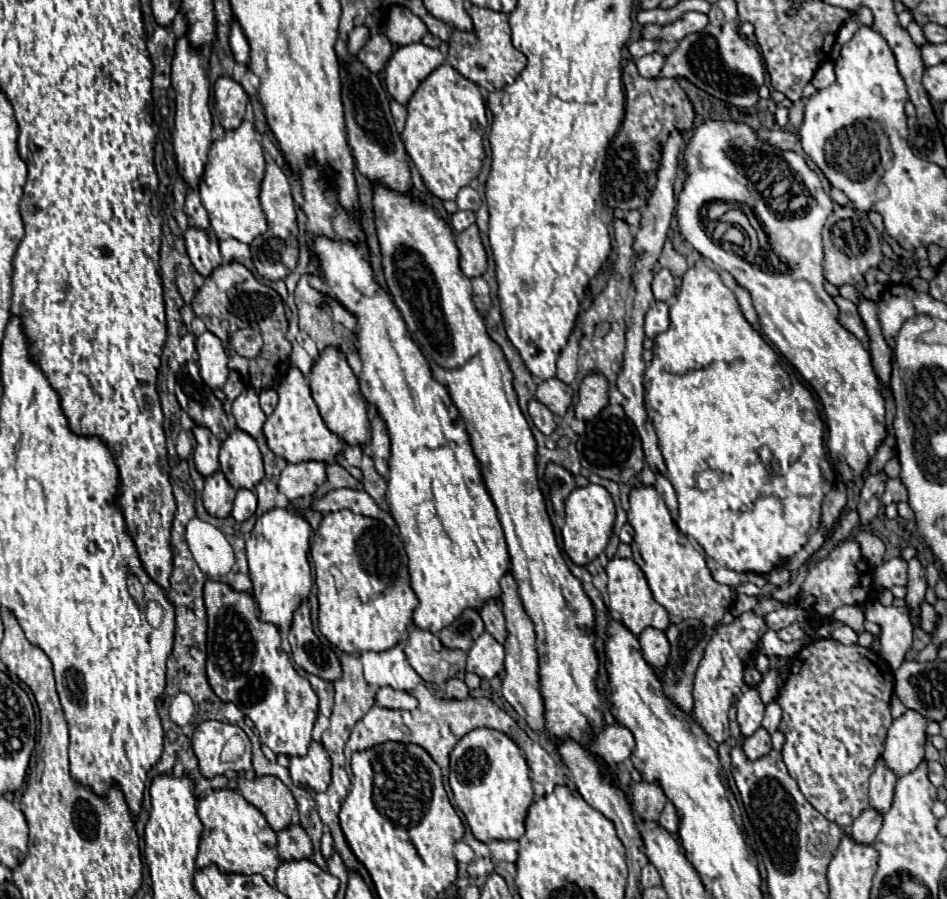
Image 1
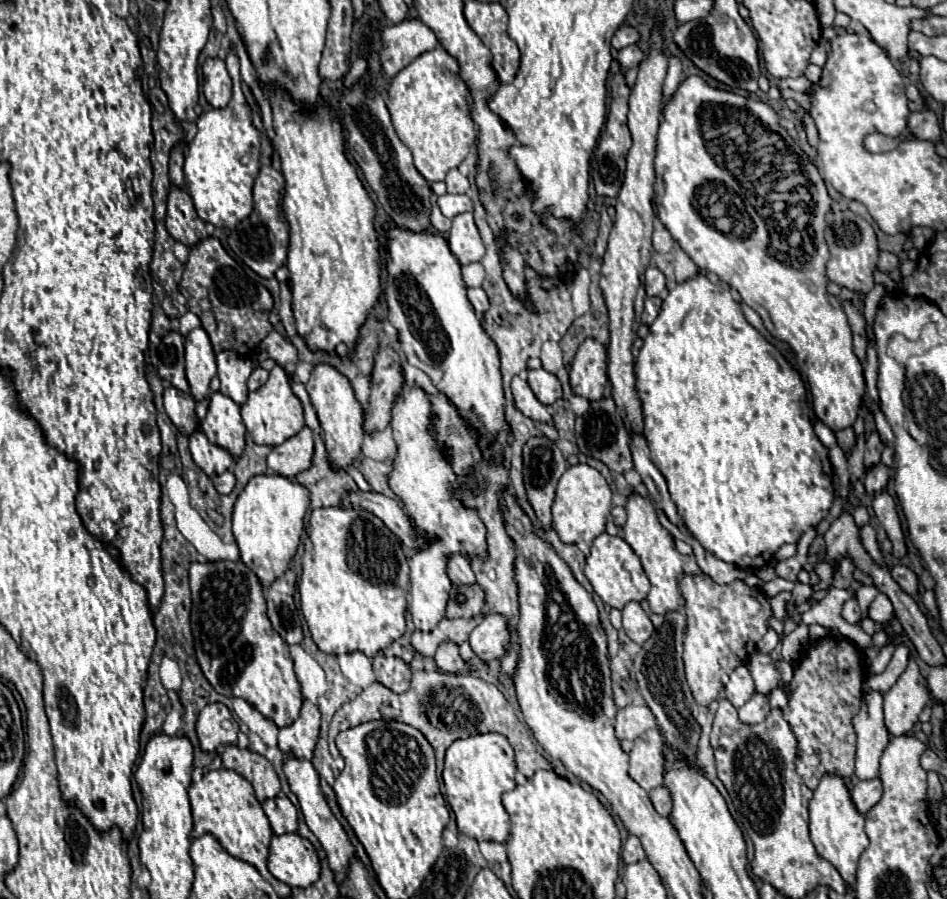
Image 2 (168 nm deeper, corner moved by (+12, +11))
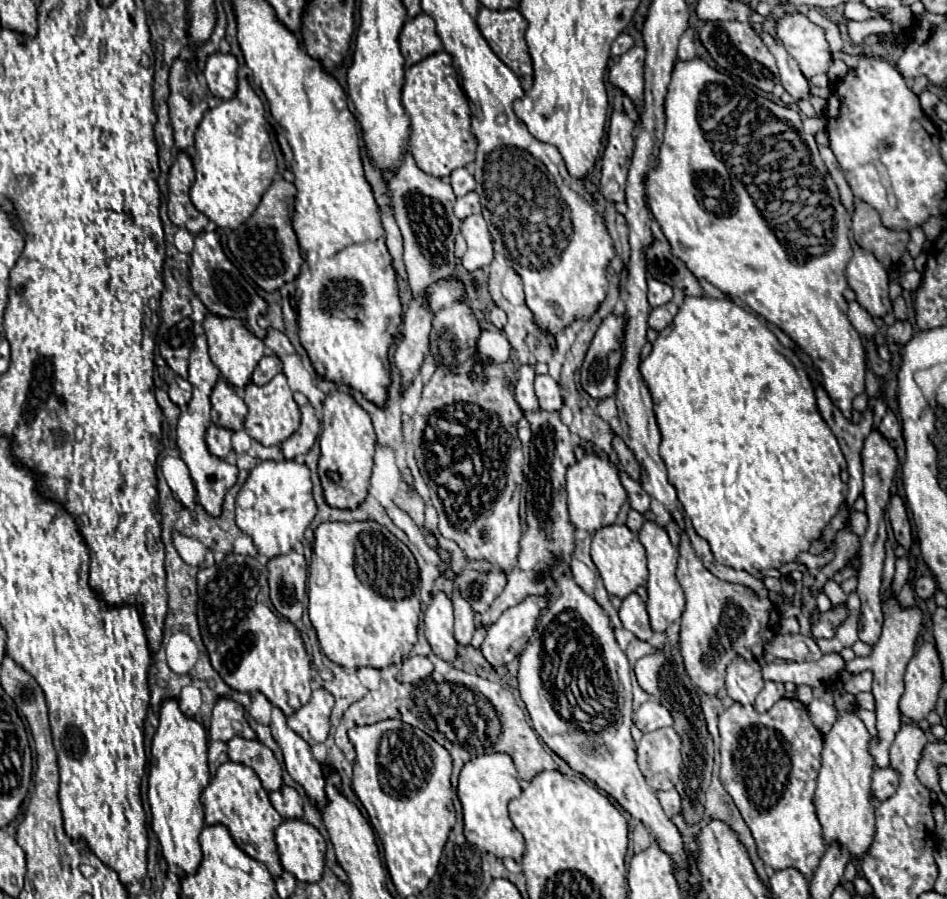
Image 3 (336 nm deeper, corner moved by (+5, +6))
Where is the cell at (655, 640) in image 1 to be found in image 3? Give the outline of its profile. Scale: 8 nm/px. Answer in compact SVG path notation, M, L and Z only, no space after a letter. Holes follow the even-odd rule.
M629 594L623 598L623 604L619 608L619 618L623 622L623 628L631 630L639 640L649 640L653 636L653 630L649 626L649 616L645 610L645 602L639 594Z

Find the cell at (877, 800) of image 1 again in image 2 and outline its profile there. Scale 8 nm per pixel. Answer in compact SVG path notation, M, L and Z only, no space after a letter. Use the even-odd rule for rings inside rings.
M866 691L862 709L854 717L854 729L856 729L856 735L858 735L858 743L856 743L856 777L860 781L870 781L870 779L878 777L880 757L882 757L882 753L884 753L884 749L890 741L890 735L886 731L884 717L882 717L882 693Z

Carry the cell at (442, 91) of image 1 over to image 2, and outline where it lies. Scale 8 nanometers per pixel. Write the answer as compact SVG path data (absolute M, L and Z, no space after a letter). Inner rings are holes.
M444 47L422 53L390 81L386 105L392 125L400 141L412 151L414 167L428 183L444 181L446 173L456 169L474 147L476 131L468 95L470 91L460 77L458 61Z

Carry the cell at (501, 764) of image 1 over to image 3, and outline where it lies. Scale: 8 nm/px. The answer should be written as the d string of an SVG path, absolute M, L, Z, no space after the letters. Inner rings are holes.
M485 754L469 760L459 774L459 800L463 804L465 816L465 838L473 846L487 850L501 860L513 858L515 862L521 862L525 840L523 834L513 826L507 812L509 800L517 798L519 794L521 788L517 780L517 770L507 754Z

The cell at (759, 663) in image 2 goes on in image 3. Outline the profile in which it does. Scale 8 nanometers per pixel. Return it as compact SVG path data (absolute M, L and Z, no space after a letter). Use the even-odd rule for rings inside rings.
M831 652L825 654L817 662L785 662L785 664L765 664L763 678L773 682L793 682L793 684L807 684L811 688L823 686L835 672L845 668L845 660L841 654Z

